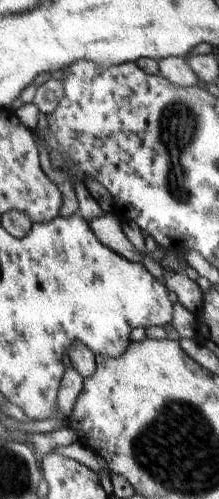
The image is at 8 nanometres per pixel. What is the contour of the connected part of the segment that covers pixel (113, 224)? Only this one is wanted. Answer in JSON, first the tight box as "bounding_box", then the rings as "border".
{"bounding_box":[87,212,140,262],"border":[[[111,212],[104,213],[102,216],[95,216],[87,221],[87,224],[103,246],[131,262],[140,262],[140,254],[126,239],[121,226],[121,219],[118,216],[113,215]]]}

